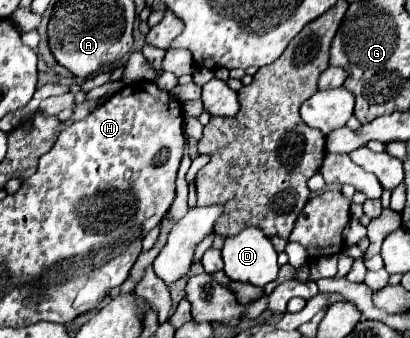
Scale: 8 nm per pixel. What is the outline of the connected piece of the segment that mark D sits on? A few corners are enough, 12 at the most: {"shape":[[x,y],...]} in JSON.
{"shape":[[258,228],[224,242],[224,274],[264,288],[278,276],[274,246]]}

